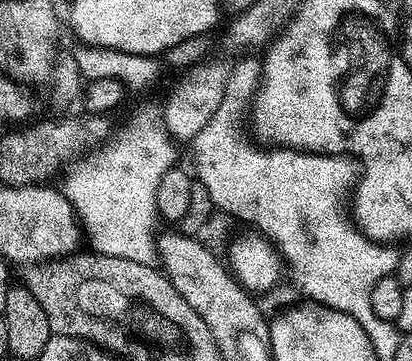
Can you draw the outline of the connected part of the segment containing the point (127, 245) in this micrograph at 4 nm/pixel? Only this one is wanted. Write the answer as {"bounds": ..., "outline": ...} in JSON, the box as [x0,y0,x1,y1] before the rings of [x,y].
{"bounds":[62,110,178,267],"outline":[[[148,110],[130,115],[115,133],[69,163],[62,184],[63,194],[78,217],[91,251],[153,267],[158,262],[160,234],[157,185],[164,174],[177,165],[178,147],[164,118],[156,116]]]}

